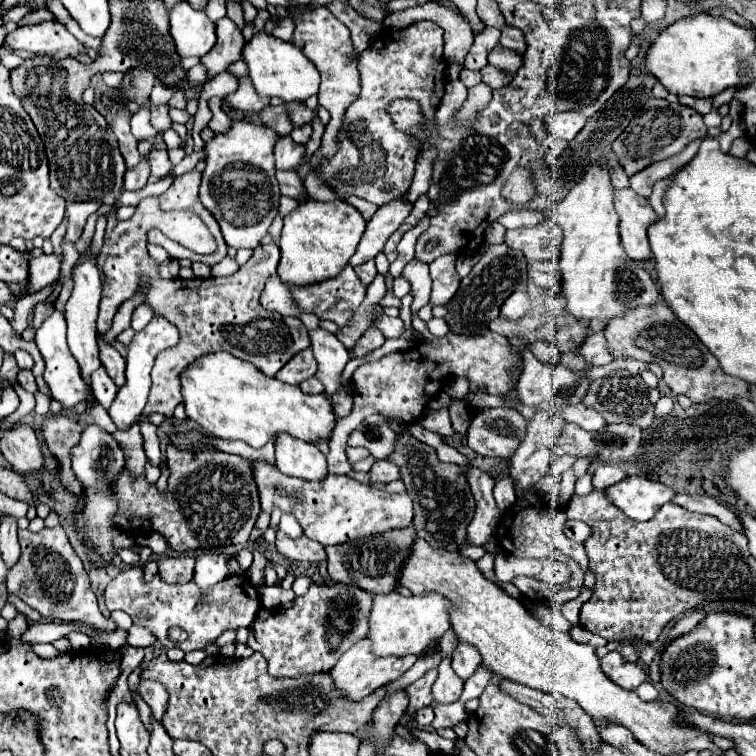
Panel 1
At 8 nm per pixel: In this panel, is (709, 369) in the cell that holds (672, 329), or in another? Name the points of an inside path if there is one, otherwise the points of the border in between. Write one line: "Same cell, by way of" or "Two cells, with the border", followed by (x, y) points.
Same cell, by way of (710, 362)

